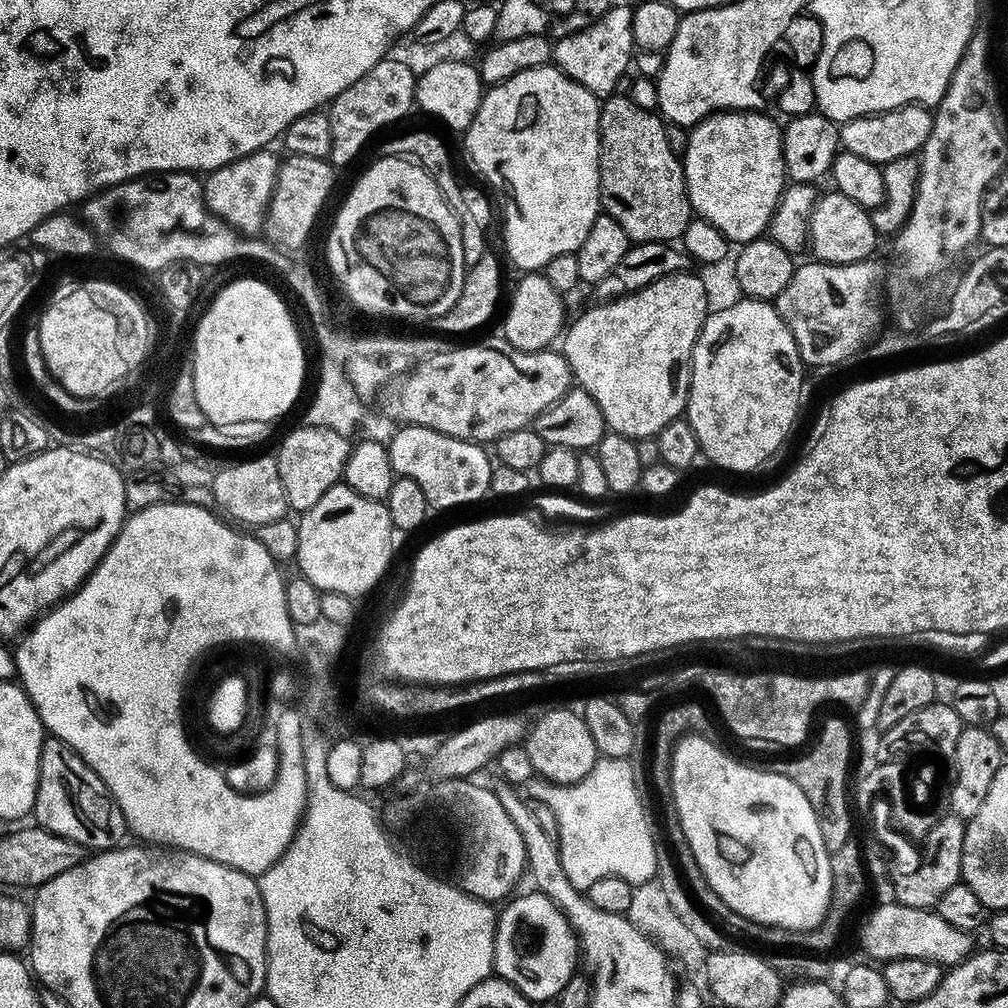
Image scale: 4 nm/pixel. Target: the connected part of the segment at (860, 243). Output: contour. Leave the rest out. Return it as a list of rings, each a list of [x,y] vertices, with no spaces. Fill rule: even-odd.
[[[829,191],[829,196],[821,195],[812,208],[812,217],[808,220],[808,244],[817,261],[821,264],[861,264],[863,260],[873,259],[877,254],[876,247],[882,243],[880,233],[874,230],[872,213],[867,208],[858,206],[858,202],[850,202],[840,192]]]

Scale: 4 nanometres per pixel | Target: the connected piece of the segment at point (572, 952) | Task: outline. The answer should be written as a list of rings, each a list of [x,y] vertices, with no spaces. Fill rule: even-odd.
[[[529,892],[529,896],[517,895],[507,905],[509,908],[499,913],[496,922],[494,972],[499,979],[513,984],[533,1005],[540,1006],[547,1000],[555,1001],[564,993],[566,986],[573,983],[575,976],[572,975],[576,968],[578,972],[582,949],[577,941],[576,931],[564,917],[563,910],[540,892]]]

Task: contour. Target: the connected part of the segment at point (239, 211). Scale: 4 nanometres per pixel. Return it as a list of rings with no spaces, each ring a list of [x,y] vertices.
[[[265,150],[235,160],[225,168],[211,173],[203,181],[204,201],[208,204],[208,209],[219,220],[230,225],[235,232],[239,232],[241,237],[259,237],[268,217],[268,207],[276,189],[281,163],[281,157],[276,157],[272,150]]]

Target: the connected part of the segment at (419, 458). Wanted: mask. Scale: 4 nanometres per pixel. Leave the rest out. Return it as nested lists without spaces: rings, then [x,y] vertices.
[[[404,426],[399,429],[392,444],[387,446],[390,454],[392,469],[396,471],[397,477],[410,482],[418,482],[422,494],[426,494],[426,502],[429,509],[436,508],[464,508],[467,504],[476,504],[485,495],[491,493],[490,478],[494,467],[494,460],[491,455],[488,456],[483,447],[479,444],[471,444],[468,440],[459,440],[450,438],[446,434],[438,434],[429,428],[414,428]]]

